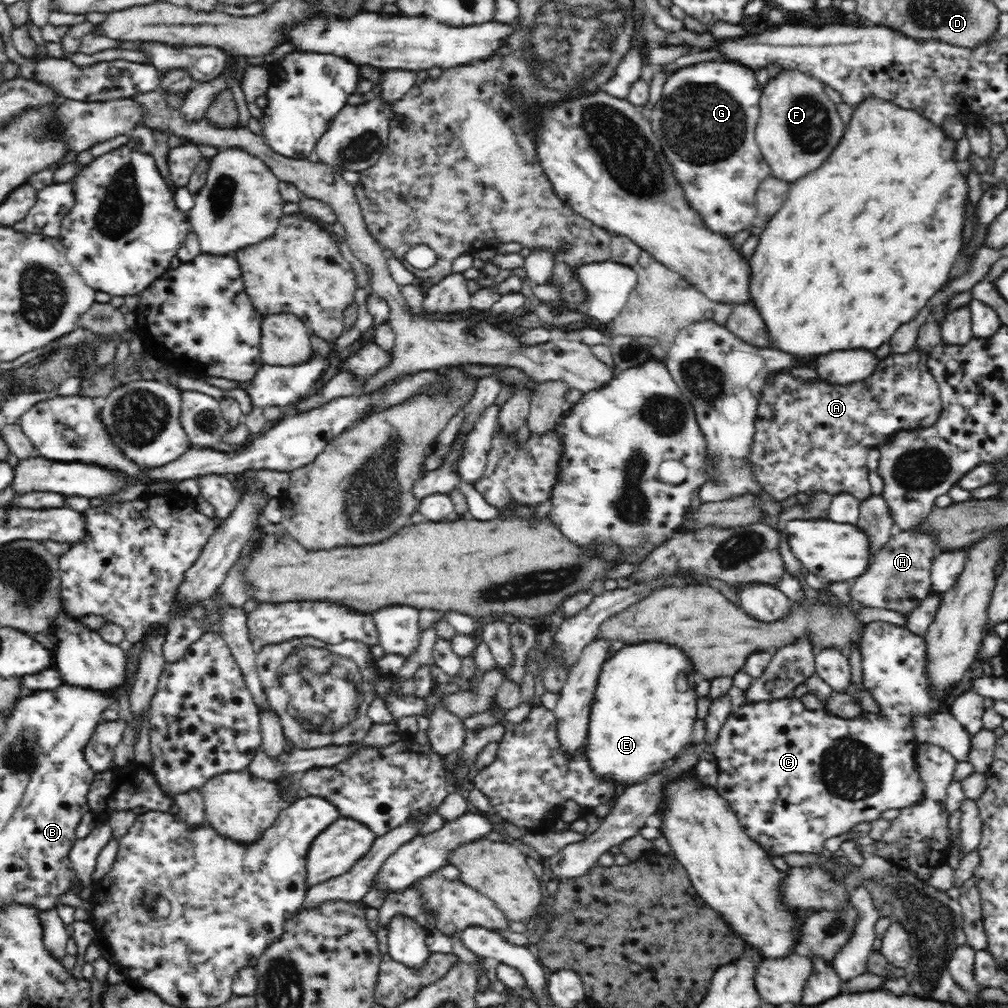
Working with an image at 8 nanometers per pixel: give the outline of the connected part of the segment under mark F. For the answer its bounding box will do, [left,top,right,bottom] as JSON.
[756,70,844,180]

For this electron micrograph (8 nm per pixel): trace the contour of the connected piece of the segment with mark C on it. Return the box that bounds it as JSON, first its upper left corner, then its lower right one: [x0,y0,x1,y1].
[709,621,943,858]

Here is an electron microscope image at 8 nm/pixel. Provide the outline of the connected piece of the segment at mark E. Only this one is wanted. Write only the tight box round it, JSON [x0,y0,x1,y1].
[585,643,698,787]

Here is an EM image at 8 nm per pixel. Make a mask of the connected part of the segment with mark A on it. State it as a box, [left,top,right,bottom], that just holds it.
[749,348,943,501]

